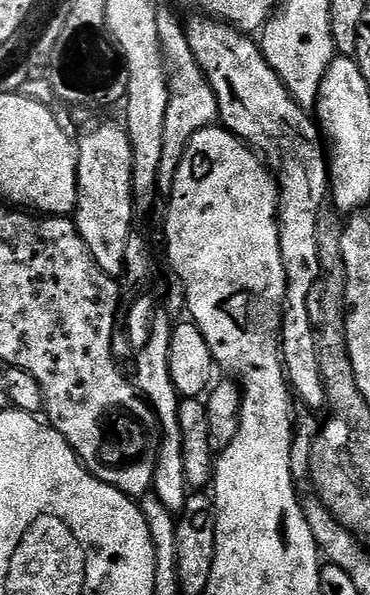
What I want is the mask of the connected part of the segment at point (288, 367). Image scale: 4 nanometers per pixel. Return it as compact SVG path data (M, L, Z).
M197 17L189 24L185 24L184 30L188 39L188 45L192 49L192 53L196 57L196 61L200 65L200 69L206 75L208 85L212 85L212 93L216 93L216 101L218 102L218 117L221 126L231 131L238 139L243 139L248 146L253 149L259 156L265 157L264 162L271 172L276 176L278 184L278 236L280 237L280 257L284 261L284 273L286 274L286 305L282 309L282 333L280 336L280 358L283 368L286 372L286 378L290 384L290 390L303 403L303 408L314 409L310 407L326 406L326 394L324 393L324 381L320 377L320 361L316 357L316 333L312 329L312 317L308 317L308 293L312 293L312 285L316 285L316 281L320 277L320 245L316 241L316 221L318 215L322 212L323 207L328 203L328 155L324 150L324 139L318 129L318 124L313 118L308 116L307 108L300 106L291 96L290 91L280 81L280 77L268 65L268 61L264 57L261 46L257 42L254 43L249 34L238 31L235 27L231 27L228 23L223 23L221 19L211 19L209 17Z

